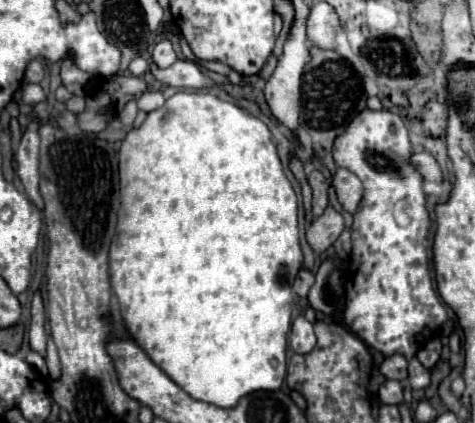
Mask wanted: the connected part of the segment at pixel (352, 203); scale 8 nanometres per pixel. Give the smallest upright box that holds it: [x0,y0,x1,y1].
[333,168,363,214]

